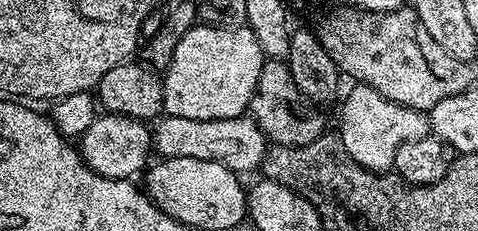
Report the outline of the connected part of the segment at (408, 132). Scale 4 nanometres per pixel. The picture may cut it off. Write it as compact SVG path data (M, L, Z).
M360 84L345 98L341 106L341 130L339 137L343 148L365 170L385 172L393 165L395 152L405 142L430 137L429 115L424 110L400 106L387 100L375 88Z

